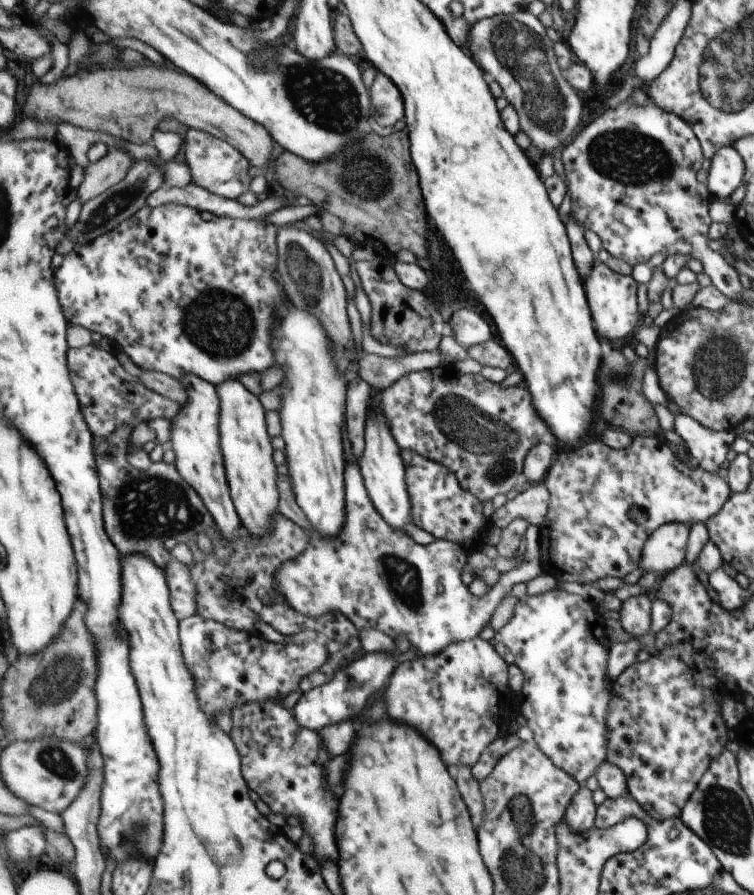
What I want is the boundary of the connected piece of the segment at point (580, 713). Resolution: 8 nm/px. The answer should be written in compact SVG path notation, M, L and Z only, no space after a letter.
M549 590L539 596L523 596L513 608L513 618L495 632L495 642L501 642L513 656L515 668L521 670L523 686L519 690L517 714L527 720L527 728L533 732L533 744L555 764L555 768L565 770L579 786L583 786L595 770L607 762L609 746L609 706L613 698L613 682L609 668L605 668L605 658L611 652L605 650L603 636L605 618L591 610L591 604L583 600L581 594L567 594L563 590Z

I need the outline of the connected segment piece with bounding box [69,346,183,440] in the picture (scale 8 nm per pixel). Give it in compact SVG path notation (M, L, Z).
M85 346L85 348L71 348L69 354L71 364L71 376L75 382L75 392L79 392L79 400L83 400L83 416L87 420L87 426L91 426L91 432L99 438L111 438L119 426L147 426L155 422L157 418L165 418L169 422L175 422L179 414L183 412L183 406L149 390L141 378L131 376L113 356L113 352L107 352L99 346Z

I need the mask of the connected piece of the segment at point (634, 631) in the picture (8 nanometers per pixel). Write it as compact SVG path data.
M641 594L641 596L631 596L621 604L619 610L619 622L621 628L633 636L645 636L651 630L651 604L653 598L651 594Z

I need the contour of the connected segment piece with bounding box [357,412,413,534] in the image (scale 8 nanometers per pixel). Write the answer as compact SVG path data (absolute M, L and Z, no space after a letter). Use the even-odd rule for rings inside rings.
M367 412L363 432L365 432L363 434L365 448L357 458L357 466L359 466L359 472L363 474L363 484L367 488L367 496L371 498L375 512L379 512L379 516L383 516L383 520L387 524L391 524L391 528L407 534L403 530L403 526L413 524L413 522L409 516L411 504L409 504L407 486L405 486L405 468L403 468L403 460L399 456L401 448L399 448L399 444L395 444L395 436L391 436L391 428L387 426L387 420L383 416L375 416L373 412Z

